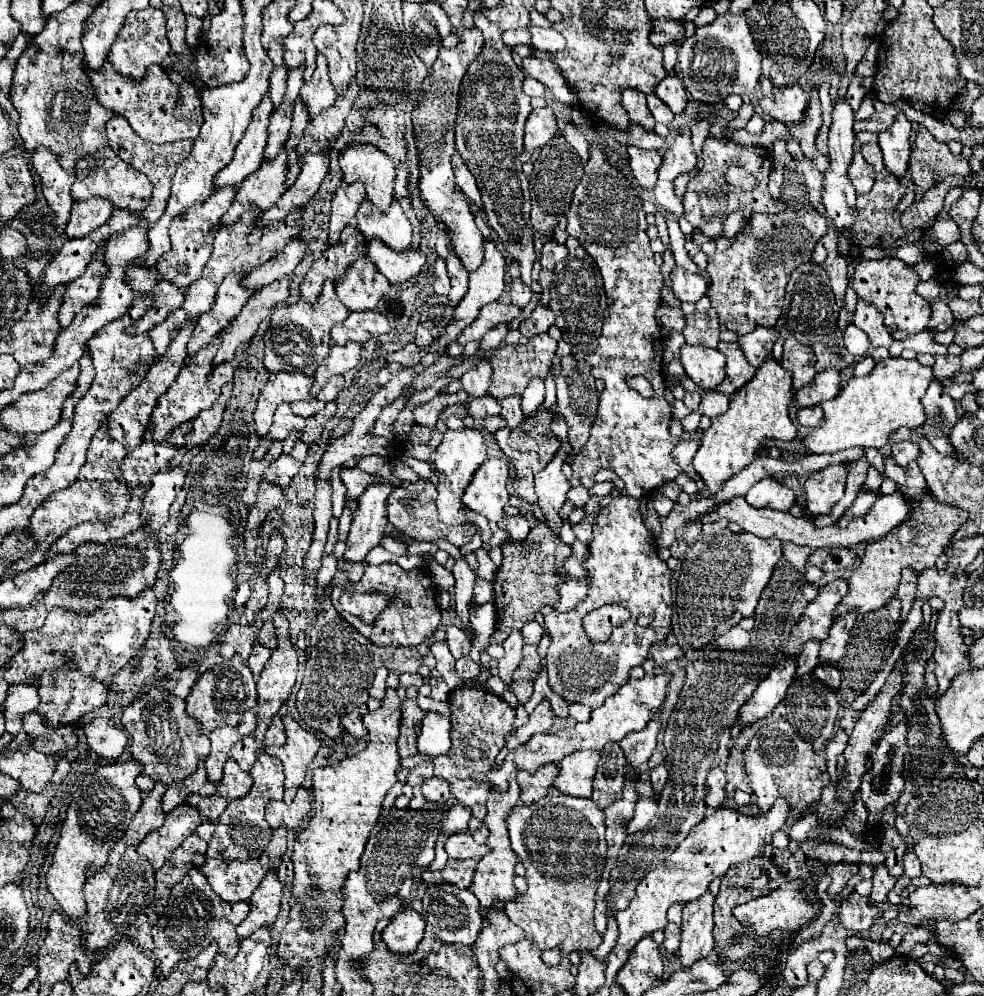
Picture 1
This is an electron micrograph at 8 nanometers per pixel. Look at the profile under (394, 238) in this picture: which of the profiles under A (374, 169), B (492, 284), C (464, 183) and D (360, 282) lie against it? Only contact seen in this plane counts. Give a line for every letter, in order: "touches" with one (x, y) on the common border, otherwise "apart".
A: touches (377, 206)
B: apart
C: apart
D: apart

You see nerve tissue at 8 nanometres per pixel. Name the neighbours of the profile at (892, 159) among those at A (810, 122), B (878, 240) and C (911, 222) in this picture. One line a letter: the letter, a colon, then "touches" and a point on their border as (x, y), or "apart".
A: apart
B: touches (885, 164)
C: apart

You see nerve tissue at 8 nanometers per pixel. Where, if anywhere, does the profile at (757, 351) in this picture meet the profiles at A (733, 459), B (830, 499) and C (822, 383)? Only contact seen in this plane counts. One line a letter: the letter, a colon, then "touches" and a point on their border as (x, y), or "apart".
A: touches (764, 361)
B: apart
C: apart

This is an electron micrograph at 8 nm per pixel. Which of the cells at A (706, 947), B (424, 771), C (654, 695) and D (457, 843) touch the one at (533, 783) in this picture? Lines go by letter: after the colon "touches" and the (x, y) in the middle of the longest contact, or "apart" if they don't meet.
A: apart
B: apart
C: touches (537, 768)
D: apart

